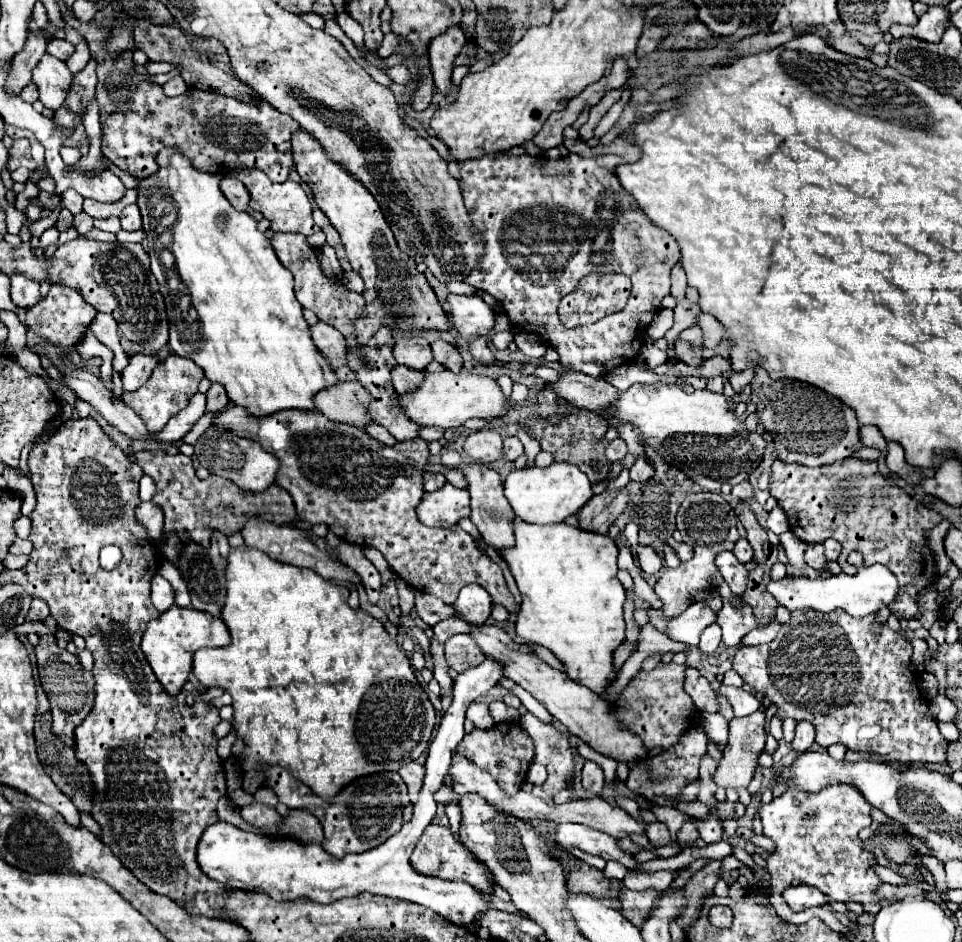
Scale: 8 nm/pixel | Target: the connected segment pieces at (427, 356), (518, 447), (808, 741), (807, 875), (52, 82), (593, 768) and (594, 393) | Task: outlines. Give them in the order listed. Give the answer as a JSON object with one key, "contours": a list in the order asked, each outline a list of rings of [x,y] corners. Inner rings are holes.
{"contours":[[[[402,336],[394,346],[394,358],[412,370],[422,370],[432,362],[430,344],[420,336]]],[[[512,436],[512,438],[504,440],[504,450],[502,452],[504,452],[504,460],[506,462],[514,462],[518,456],[524,454],[524,446],[516,436]]],[[[798,722],[796,726],[796,736],[792,740],[792,750],[796,752],[806,752],[814,744],[814,728],[808,722]]],[[[826,786],[818,794],[806,794],[788,788],[780,798],[760,806],[764,834],[776,842],[776,854],[768,858],[772,874],[772,892],[784,892],[794,880],[814,886],[832,900],[846,902],[854,898],[868,914],[878,914],[876,890],[882,884],[872,870],[874,856],[864,850],[858,832],[870,826],[870,804],[852,786]]],[[[44,54],[34,68],[34,84],[40,90],[40,102],[50,110],[60,110],[66,102],[68,90],[74,82],[74,74],[58,58]]],[[[590,760],[584,762],[584,768],[582,768],[582,786],[592,792],[592,794],[600,794],[602,788],[604,788],[604,774],[602,774],[602,768]]],[[[564,372],[560,380],[550,386],[558,396],[562,396],[572,406],[586,408],[592,412],[608,408],[608,404],[618,396],[618,390],[610,386],[604,378],[596,380],[592,376],[584,376],[582,372]]]]}

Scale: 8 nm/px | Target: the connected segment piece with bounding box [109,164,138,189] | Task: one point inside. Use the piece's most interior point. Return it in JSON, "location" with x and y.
{"location":[130,182]}

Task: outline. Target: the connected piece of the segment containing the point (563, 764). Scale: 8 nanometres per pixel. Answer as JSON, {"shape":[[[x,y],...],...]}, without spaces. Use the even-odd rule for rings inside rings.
{"shape":[[[526,712],[520,718],[520,726],[536,744],[534,762],[540,762],[548,768],[548,780],[544,782],[544,792],[554,796],[560,790],[566,790],[566,776],[574,772],[574,758],[568,738],[560,734],[552,724],[540,722],[536,716]]]}

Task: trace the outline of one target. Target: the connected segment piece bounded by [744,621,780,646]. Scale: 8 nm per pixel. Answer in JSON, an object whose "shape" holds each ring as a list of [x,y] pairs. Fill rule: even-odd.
{"shape":[[[774,621],[766,628],[754,628],[746,638],[744,638],[744,645],[755,646],[771,642],[778,634],[780,624]]]}

